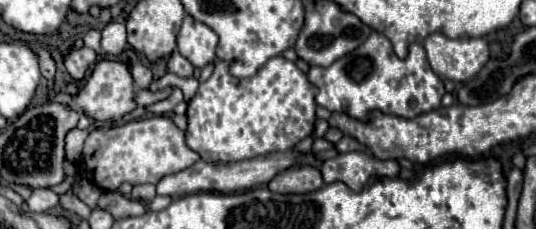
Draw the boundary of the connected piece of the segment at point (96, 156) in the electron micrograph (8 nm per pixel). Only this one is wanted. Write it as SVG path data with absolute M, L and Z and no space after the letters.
M160 115L160 117L152 117L152 119L130 121L130 123L124 123L122 127L120 125L114 125L110 129L100 127L100 129L90 131L90 135L86 139L86 145L84 145L84 163L80 167L94 171L94 179L96 179L94 183L100 189L118 191L118 187L124 181L128 181L132 185L144 185L144 183L156 185L162 177L180 173L180 171L188 169L190 165L194 165L198 159L200 159L200 155L186 145L186 133L182 129L178 129L170 117Z

